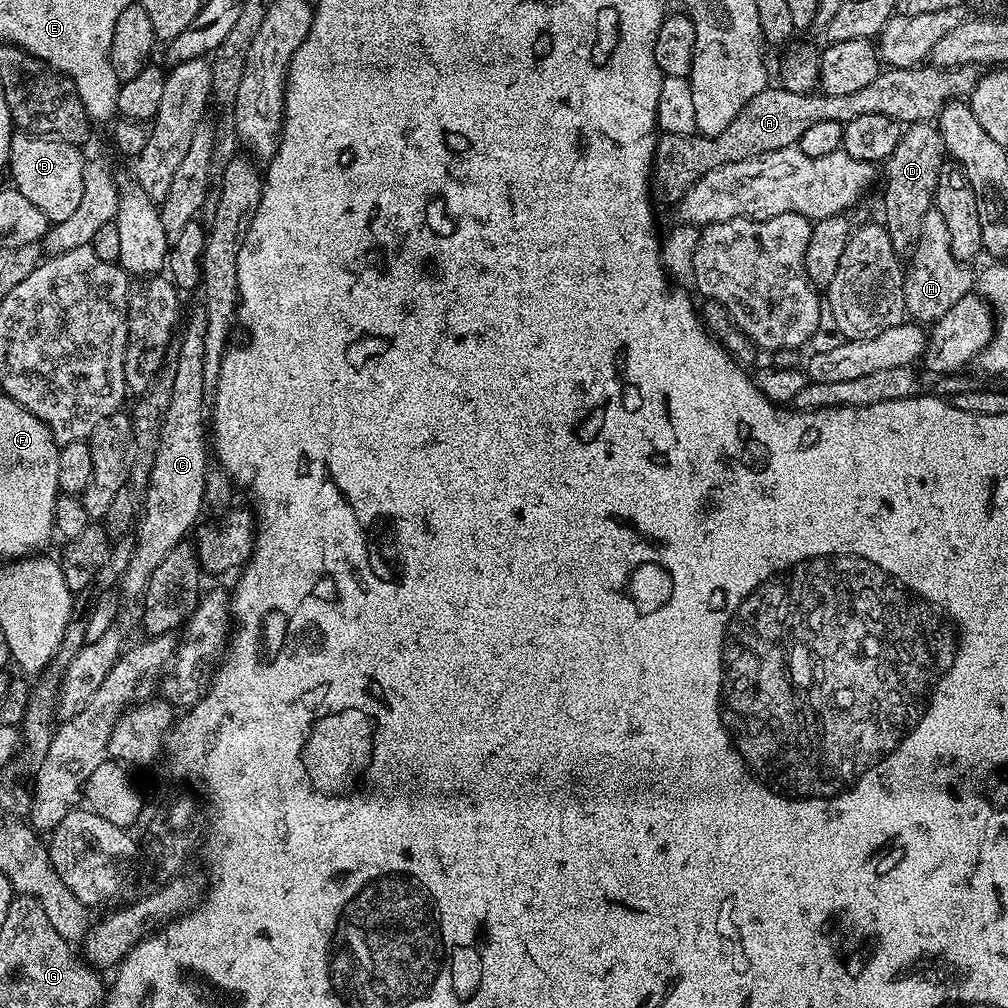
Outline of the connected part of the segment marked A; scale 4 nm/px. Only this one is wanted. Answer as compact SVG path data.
M928 64L914 67L887 67L867 86L849 94L826 95L821 92L791 92L783 86L769 86L759 92L740 111L738 118L717 136L687 136L686 134L660 134L656 138L656 154L652 158L651 187L672 206L690 190L698 178L726 166L730 162L749 160L774 150L799 145L802 133L814 122L839 120L848 123L863 114L885 114L901 124L927 120L935 121L940 111L957 98L967 97L976 88L978 72L975 67L947 70Z

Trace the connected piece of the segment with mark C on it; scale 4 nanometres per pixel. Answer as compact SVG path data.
M196 310L192 316L192 321L188 324L188 329L184 332L180 344L178 340L177 373L174 377L173 397L170 398L169 409L166 410L164 420L161 422L161 440L158 442L157 457L154 458L153 473L150 474L149 490L145 494L144 509L138 520L138 527L135 529L134 547L132 556L129 558L129 565L121 574L118 583L118 595L123 607L128 608L134 614L141 611L141 601L144 598L144 591L150 576L157 569L158 565L170 553L174 546L185 539L195 529L201 519L200 511L205 511L204 491L210 465L210 448L204 445L204 371L202 362L204 361L204 335L206 334L206 318L203 311Z

